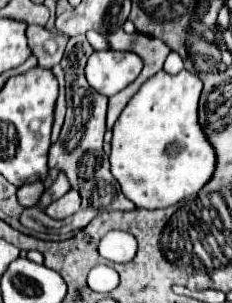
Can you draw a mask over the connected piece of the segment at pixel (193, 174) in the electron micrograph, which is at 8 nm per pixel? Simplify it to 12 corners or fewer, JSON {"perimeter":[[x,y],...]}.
{"perimeter":[[159,72],[113,126],[111,174],[145,210],[197,194],[215,154],[201,80]]}

